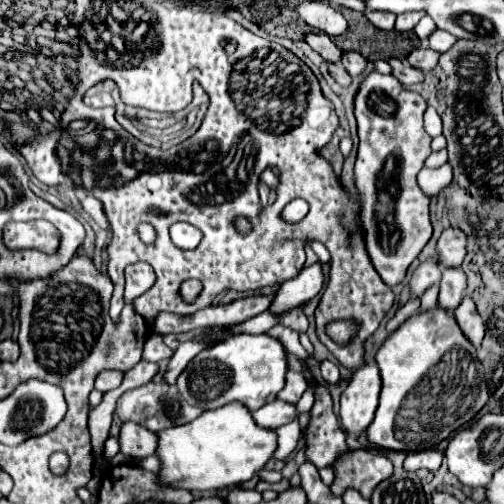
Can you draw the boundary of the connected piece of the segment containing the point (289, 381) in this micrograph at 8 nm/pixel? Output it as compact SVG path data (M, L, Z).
M288 372L286 374L284 390L280 390L280 394L276 398L282 400L282 402L296 404L300 400L300 396L304 394L306 388L308 388L308 384L306 384L306 380L304 380L304 376L300 372Z

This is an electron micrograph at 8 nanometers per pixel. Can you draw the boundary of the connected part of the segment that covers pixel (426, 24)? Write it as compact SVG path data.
M425 15L414 28L415 34L420 39L428 38L437 29L434 21L430 16Z

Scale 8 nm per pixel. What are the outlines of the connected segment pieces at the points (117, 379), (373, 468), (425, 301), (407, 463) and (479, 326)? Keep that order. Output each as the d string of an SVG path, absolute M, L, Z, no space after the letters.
M102 370L98 376L96 376L96 388L104 394L116 386L120 386L122 382L122 372L120 370Z
M366 448L348 450L340 454L334 462L334 482L330 486L332 494L344 494L348 488L356 488L366 499L370 499L372 490L388 476L392 476L392 462L376 452Z
M434 284L434 286L430 286L426 292L424 292L424 296L422 296L422 310L428 310L428 308L434 308L436 306L436 302L438 302L438 286Z
M428 448L428 450L422 450L422 452L412 452L404 460L404 470L414 472L418 468L426 468L426 470L434 472L434 470L440 468L442 458L444 458L444 454L438 448Z
M468 296L464 298L464 302L454 310L454 318L456 318L458 326L464 330L464 334L470 338L470 342L476 348L480 348L486 326L484 326L484 320L480 318L480 314L476 310L476 304L472 304L472 298L468 298Z

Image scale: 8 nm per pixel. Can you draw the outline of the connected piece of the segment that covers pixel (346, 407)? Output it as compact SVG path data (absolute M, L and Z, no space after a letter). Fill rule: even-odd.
M376 364L356 370L340 396L340 424L346 434L360 436L374 420L380 394L380 374Z

